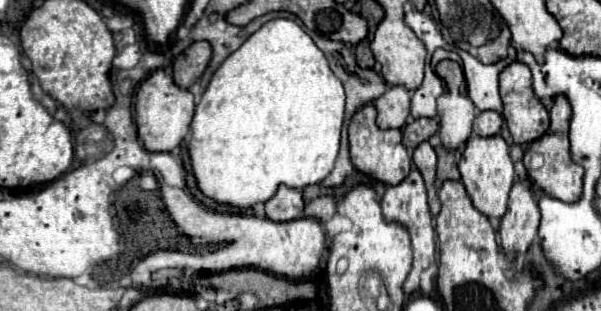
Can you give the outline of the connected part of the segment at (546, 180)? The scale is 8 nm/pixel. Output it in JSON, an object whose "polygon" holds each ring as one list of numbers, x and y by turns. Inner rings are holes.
{"polygon":[[557,96,553,100,553,106,549,110,549,116,551,116,551,124,549,124,549,132,543,134,541,138,537,138,535,142,529,144,529,148,525,150,525,166,527,166,527,174,529,178,541,188,545,190,545,194,553,196,553,198,559,198,563,202,575,202,579,200,581,196,581,190,583,190,583,168,577,166,573,160,571,160,571,154,569,154,569,120,571,120,571,106,567,102,565,96],[533,154,541,154,543,156,543,166,537,168,537,170,531,170,529,168,529,160]]}

